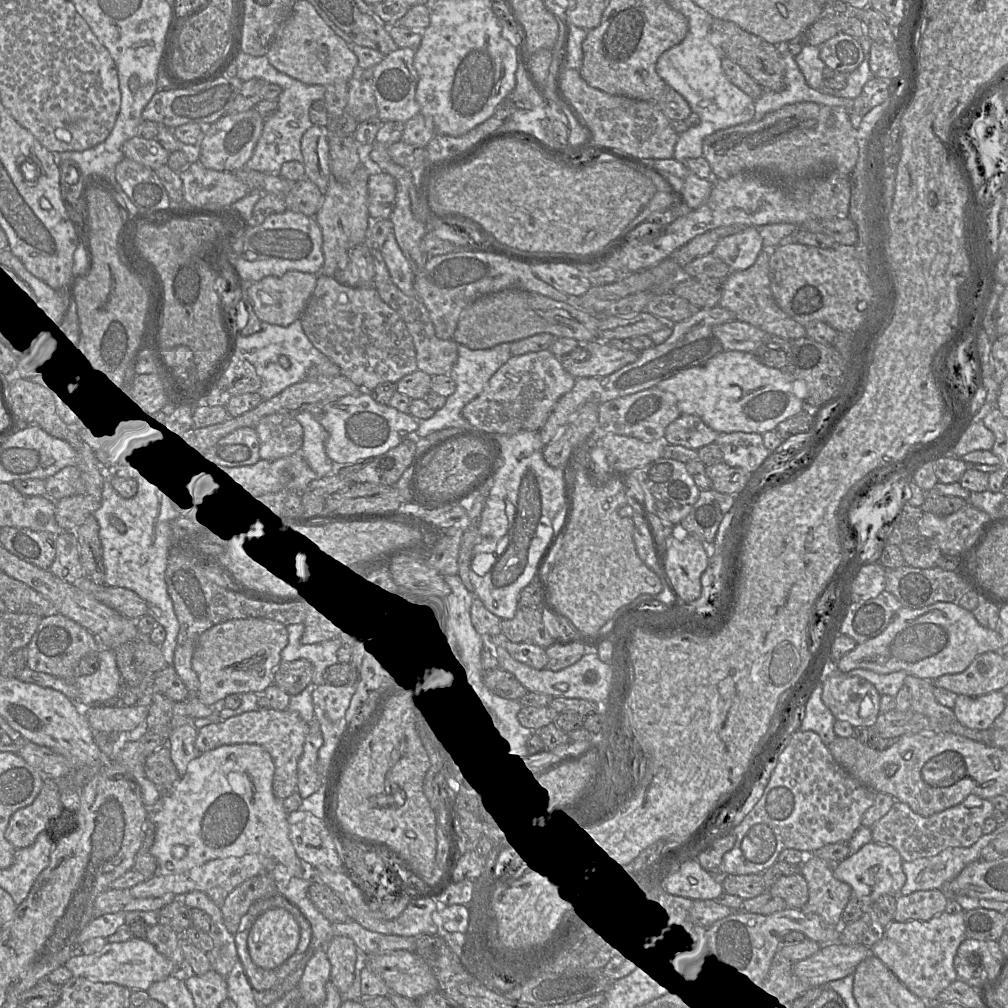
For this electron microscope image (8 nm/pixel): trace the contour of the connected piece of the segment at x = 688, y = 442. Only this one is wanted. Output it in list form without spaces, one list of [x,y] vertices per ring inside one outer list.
[[[681,414],[668,425],[664,439],[670,445],[680,445],[689,449],[699,450],[715,442],[718,434],[698,416]]]

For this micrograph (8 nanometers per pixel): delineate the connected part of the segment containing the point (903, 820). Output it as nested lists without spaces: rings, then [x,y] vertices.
[[[969,795],[956,806],[923,817],[907,804],[895,801],[890,810],[870,828],[872,842],[892,846],[906,862],[935,856],[947,848],[967,848],[983,835],[984,822],[992,818],[995,810],[990,800]]]

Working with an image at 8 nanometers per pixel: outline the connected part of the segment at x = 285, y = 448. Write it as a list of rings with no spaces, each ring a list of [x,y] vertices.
[[[275,413],[258,422],[254,429],[259,438],[260,459],[274,461],[300,452],[303,428],[294,415]]]

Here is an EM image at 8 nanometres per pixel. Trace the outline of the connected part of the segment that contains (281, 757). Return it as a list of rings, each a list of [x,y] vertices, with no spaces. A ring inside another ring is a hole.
[[[258,708],[223,720],[216,720],[199,728],[194,745],[199,753],[229,744],[261,745],[268,751],[274,763],[273,793],[279,799],[284,800],[296,791],[298,760],[302,754],[309,728],[309,724],[304,722],[297,713],[288,709]]]

